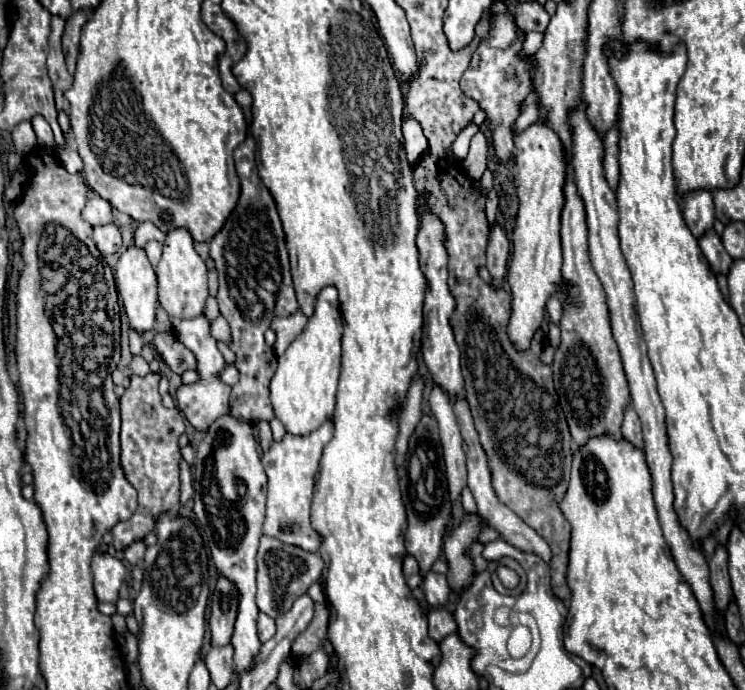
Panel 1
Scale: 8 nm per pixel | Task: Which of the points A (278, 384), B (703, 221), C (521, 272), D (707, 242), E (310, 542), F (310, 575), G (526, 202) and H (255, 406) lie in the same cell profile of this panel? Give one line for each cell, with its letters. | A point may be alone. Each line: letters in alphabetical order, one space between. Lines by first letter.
A
B
C G
D
E
F
H

